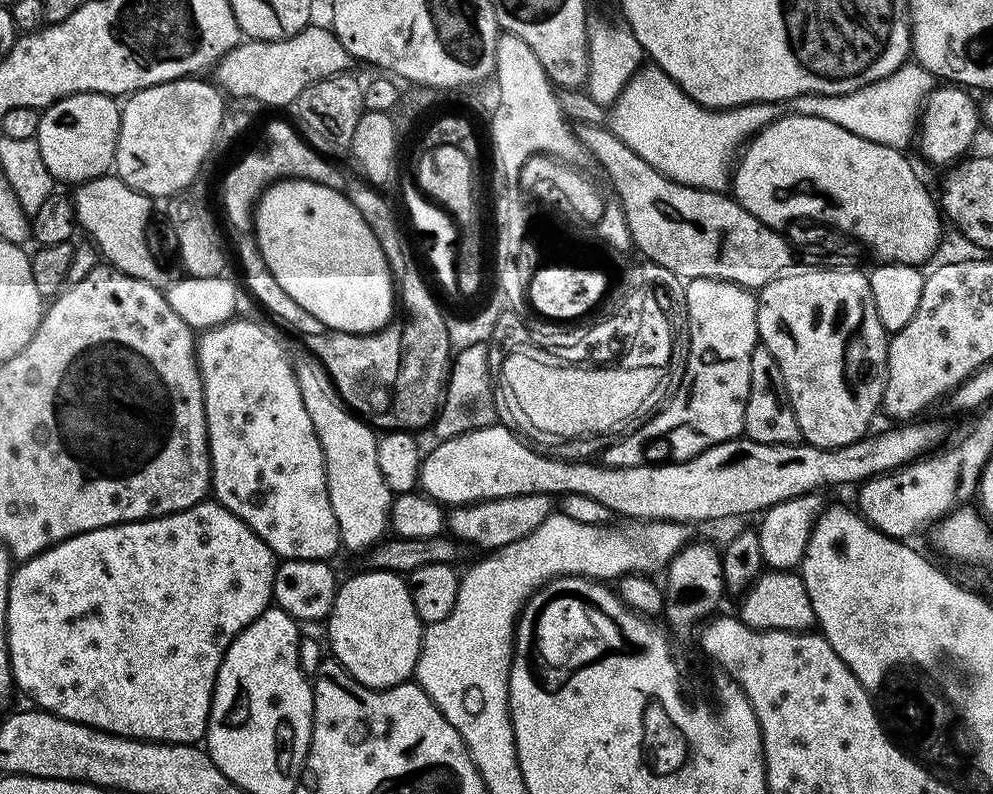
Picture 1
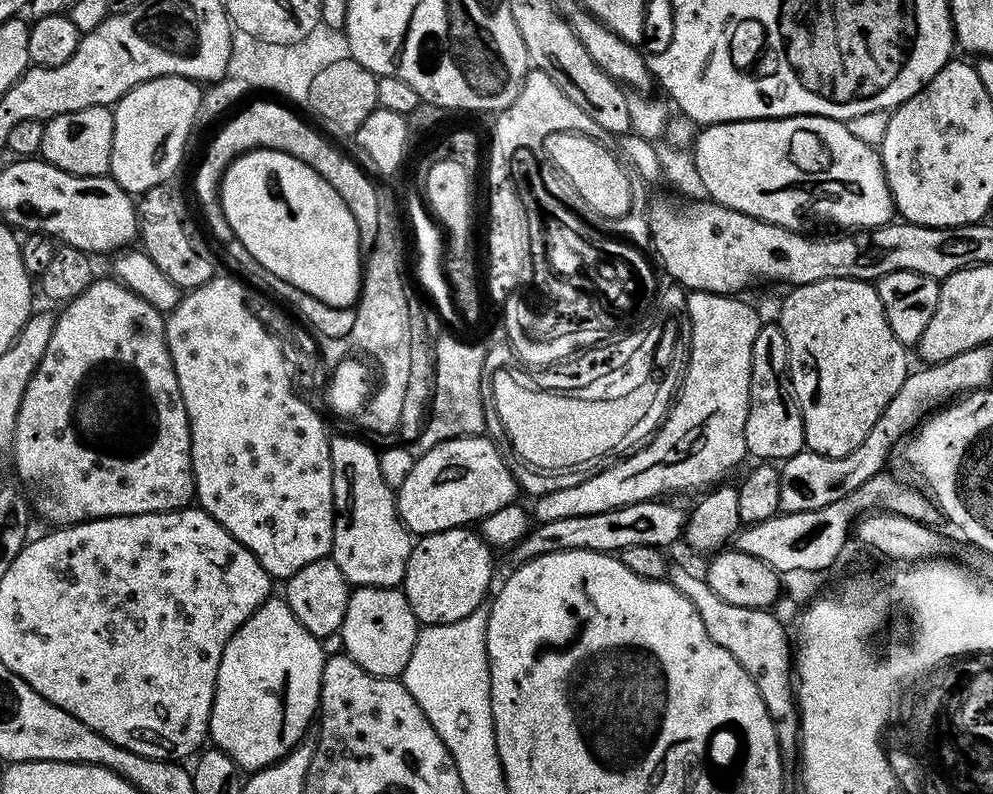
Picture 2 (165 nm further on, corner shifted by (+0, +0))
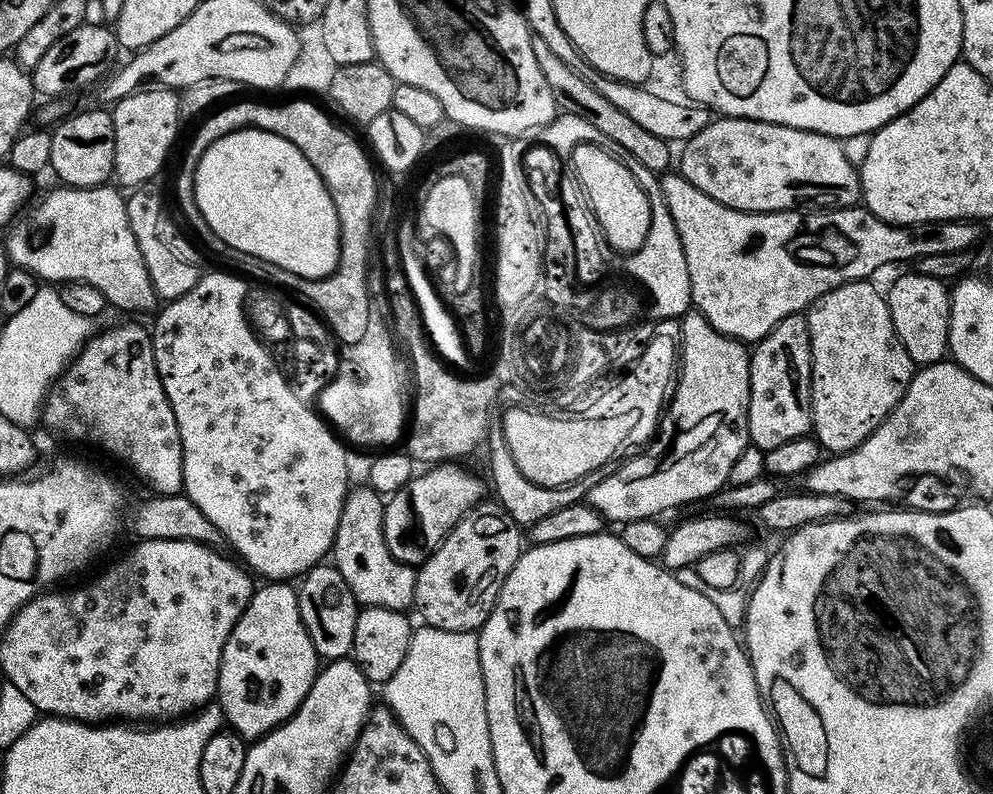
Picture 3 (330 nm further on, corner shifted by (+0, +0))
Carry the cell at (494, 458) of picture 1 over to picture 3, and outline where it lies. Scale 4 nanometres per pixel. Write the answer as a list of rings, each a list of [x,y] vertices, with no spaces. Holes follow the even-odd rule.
[[[445,462],[443,464],[437,464],[435,466],[429,467],[427,470],[424,470],[424,473],[413,475],[412,481],[409,482],[407,488],[400,488],[396,492],[391,493],[387,497],[386,503],[384,505],[384,541],[386,542],[386,546],[390,550],[390,554],[394,557],[398,562],[402,562],[403,564],[410,564],[413,566],[419,566],[421,564],[425,564],[427,560],[432,557],[432,552],[435,548],[441,544],[445,538],[450,534],[450,530],[454,525],[462,519],[462,517],[470,511],[471,508],[475,508],[477,504],[481,503],[485,499],[484,496],[484,488],[486,492],[486,484],[479,480],[478,477],[475,476],[472,472],[467,472],[464,468],[459,468],[461,465],[456,462]]]

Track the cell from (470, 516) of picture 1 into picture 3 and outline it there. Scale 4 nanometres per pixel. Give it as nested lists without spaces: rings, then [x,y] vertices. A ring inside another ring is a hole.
[[[689,310],[684,313],[680,323],[680,344],[678,347],[678,379],[674,384],[674,391],[671,393],[670,399],[666,404],[666,411],[661,415],[660,422],[656,430],[654,439],[639,454],[632,454],[627,457],[617,468],[616,472],[609,474],[608,477],[602,478],[602,482],[598,482],[598,486],[594,486],[594,490],[590,490],[587,494],[587,503],[591,504],[594,510],[598,510],[605,521],[612,522],[616,520],[617,525],[625,524],[631,520],[651,520],[659,517],[659,512],[668,512],[671,508],[680,508],[683,504],[692,504],[695,500],[707,501],[714,493],[720,491],[721,488],[728,484],[728,475],[730,474],[730,466],[734,466],[738,454],[742,454],[742,450],[749,447],[748,439],[748,399],[750,398],[750,370],[748,369],[748,361],[750,352],[741,341],[722,335],[718,330],[714,330],[714,326],[710,326],[710,322],[706,322],[706,318],[701,312]]]

